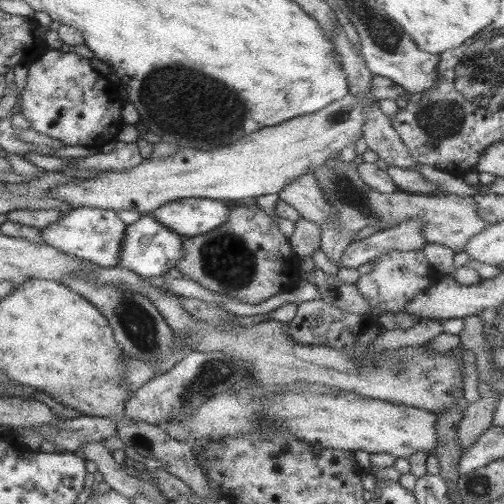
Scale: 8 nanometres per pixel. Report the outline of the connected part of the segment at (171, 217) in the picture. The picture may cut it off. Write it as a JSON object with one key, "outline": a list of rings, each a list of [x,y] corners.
{"outline":[[[183,198],[158,207],[153,213],[167,229],[182,237],[206,234],[229,219],[231,208],[224,201],[209,198]]]}

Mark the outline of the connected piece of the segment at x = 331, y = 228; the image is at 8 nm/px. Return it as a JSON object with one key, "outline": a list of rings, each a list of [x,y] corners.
{"outline":[[[340,154],[334,160],[326,160],[322,166],[314,168],[312,173],[319,182],[320,190],[326,202],[335,210],[337,221],[321,226],[321,250],[339,264],[342,253],[354,241],[355,235],[366,226],[378,226],[379,230],[388,230],[401,222],[419,220],[423,225],[422,234],[427,243],[441,244],[462,251],[464,245],[475,234],[486,230],[491,224],[477,215],[472,196],[462,197],[456,194],[414,194],[396,191],[379,193],[371,189],[358,174],[357,165],[352,162],[342,162]]]}

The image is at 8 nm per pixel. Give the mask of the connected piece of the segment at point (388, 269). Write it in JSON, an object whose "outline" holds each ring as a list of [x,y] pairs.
{"outline":[[[422,249],[391,250],[374,259],[376,265],[370,273],[362,274],[355,284],[372,310],[405,312],[406,304],[419,290],[436,282],[440,275],[434,273]]]}

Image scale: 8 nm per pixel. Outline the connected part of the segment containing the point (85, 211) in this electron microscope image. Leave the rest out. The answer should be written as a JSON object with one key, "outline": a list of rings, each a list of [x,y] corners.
{"outline":[[[82,207],[63,214],[56,222],[43,227],[41,231],[43,242],[60,252],[98,266],[112,268],[119,266],[126,227],[127,224],[119,219],[116,211]]]}

